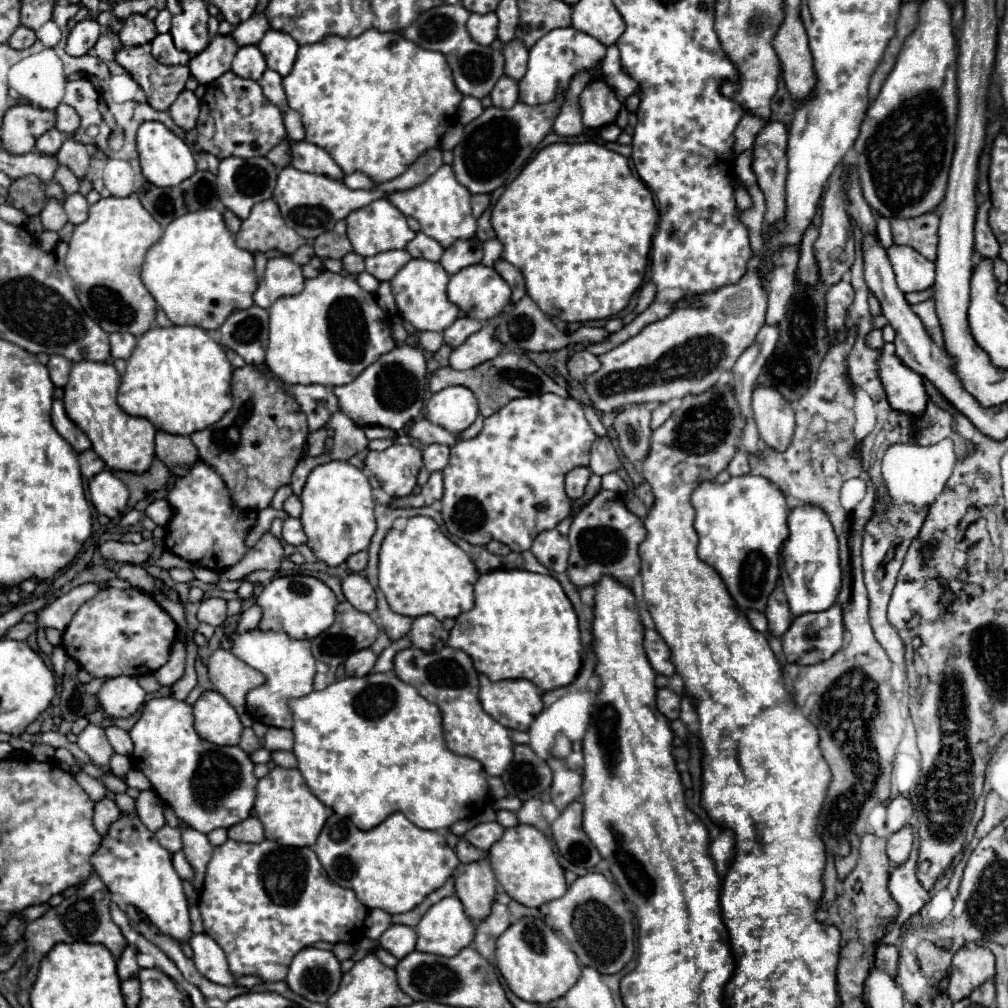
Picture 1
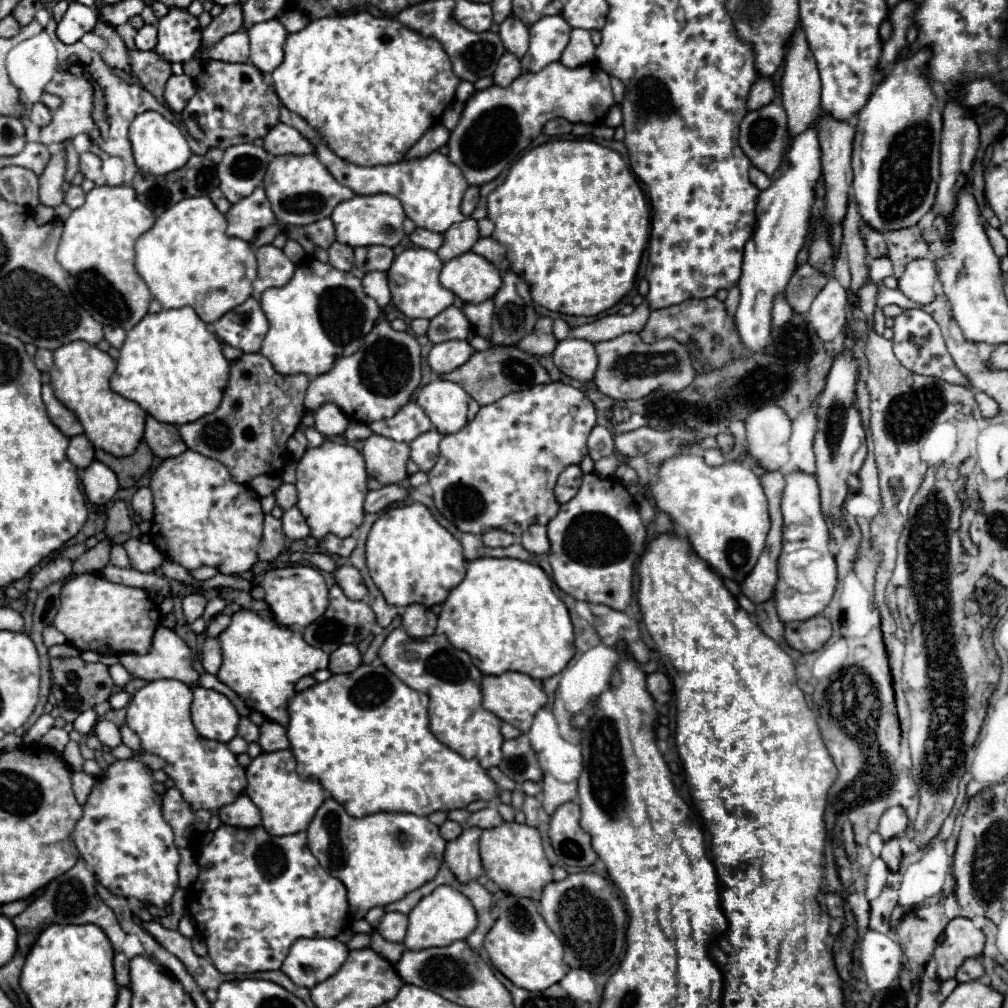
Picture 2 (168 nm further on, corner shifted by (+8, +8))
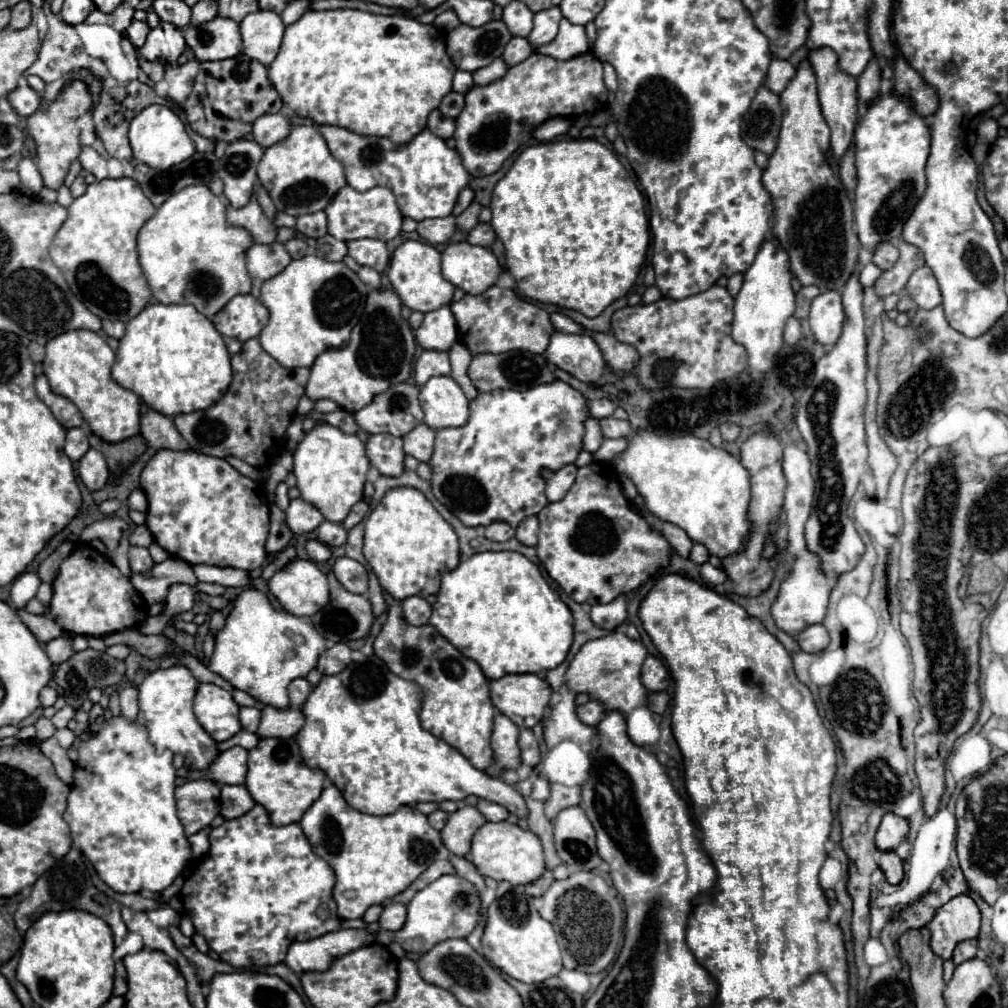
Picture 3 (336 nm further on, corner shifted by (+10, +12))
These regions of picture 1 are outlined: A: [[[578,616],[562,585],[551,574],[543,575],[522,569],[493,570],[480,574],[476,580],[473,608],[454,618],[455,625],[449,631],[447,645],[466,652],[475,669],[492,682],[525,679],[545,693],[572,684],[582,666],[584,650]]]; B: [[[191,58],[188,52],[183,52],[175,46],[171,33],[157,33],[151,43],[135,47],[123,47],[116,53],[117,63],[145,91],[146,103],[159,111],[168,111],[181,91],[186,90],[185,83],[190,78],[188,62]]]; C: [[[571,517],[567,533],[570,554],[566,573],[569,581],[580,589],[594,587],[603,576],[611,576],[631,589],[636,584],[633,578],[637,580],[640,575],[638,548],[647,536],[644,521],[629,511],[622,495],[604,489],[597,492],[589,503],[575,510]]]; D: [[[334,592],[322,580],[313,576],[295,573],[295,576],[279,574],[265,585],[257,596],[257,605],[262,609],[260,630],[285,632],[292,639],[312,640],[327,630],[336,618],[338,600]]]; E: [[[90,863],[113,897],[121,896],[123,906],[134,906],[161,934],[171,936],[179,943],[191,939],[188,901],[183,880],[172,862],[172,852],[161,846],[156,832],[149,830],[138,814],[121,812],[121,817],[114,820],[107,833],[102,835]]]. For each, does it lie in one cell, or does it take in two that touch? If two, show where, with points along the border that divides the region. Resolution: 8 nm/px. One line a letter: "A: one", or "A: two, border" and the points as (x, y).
A: one
B: two, border (150, 43), (150, 53), (161, 63), (187, 65)
C: one
D: one
E: one

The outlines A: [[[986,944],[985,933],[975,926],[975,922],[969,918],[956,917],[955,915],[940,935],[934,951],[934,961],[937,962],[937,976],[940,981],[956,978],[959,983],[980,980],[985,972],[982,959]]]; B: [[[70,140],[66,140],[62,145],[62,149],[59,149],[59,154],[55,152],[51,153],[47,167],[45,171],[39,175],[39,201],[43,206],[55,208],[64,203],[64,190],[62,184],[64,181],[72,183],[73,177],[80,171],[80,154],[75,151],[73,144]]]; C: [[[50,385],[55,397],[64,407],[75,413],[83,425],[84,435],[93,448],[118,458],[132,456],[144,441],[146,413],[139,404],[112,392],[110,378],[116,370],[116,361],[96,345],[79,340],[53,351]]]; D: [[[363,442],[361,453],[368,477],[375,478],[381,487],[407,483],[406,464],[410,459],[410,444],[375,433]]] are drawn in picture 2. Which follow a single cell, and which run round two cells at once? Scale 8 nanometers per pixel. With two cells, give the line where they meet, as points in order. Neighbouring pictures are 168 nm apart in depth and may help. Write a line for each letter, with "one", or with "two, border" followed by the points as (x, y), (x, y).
A: two, border (979, 958), (971, 957), (967, 959), (957, 969), (955, 977)
B: two, border (62, 148), (65, 154), (64, 180)
C: one
D: one

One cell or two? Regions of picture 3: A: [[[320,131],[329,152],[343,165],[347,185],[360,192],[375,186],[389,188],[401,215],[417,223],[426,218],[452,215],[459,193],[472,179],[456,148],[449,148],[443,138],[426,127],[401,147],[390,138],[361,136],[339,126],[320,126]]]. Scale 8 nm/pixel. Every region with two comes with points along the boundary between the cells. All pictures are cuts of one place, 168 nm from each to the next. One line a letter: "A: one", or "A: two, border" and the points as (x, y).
A: one

